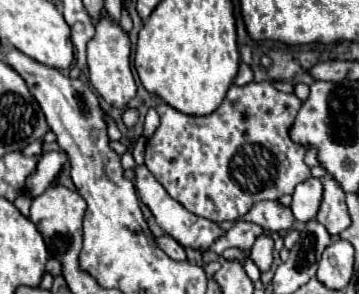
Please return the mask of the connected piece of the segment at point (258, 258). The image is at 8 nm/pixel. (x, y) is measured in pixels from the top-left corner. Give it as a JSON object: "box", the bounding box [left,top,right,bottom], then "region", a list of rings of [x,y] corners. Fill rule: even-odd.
{"box":[250,234,274,272],"region":[[[260,234],[250,248],[250,260],[258,266],[260,272],[268,272],[274,262],[272,252],[274,252],[274,240],[270,238],[270,234]]]}

